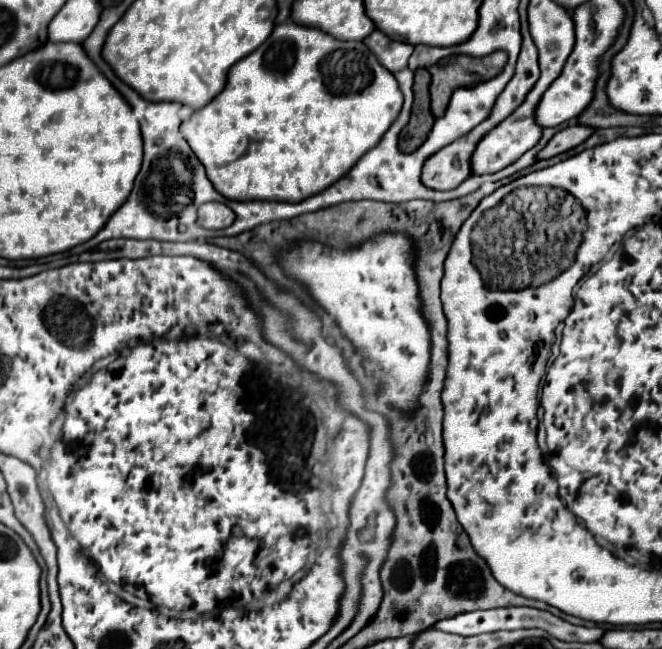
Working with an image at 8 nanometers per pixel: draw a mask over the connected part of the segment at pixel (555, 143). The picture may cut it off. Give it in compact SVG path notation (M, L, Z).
M567 126L563 130L559 130L547 144L545 148L537 154L537 160L547 160L551 156L557 156L561 152L567 152L575 146L579 146L581 142L585 142L589 136L593 134L593 128L585 128L585 126Z

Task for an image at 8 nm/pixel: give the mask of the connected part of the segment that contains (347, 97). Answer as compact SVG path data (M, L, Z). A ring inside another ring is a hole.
M283 22L279 26L275 26L275 30L271 32L271 36L249 56L245 56L241 62L237 62L231 72L229 72L229 80L227 86L223 88L223 92L219 96L215 96L207 106L203 106L201 110L193 112L189 120L185 120L181 124L181 134L187 140L187 144L191 146L191 150L195 152L195 156L201 160L201 164L205 166L207 178L211 180L213 188L225 196L227 200L237 200L237 202L247 202L247 200L265 200L265 202L303 202L309 196L315 196L319 192L323 192L325 188L329 188L331 184L335 184L339 178L343 178L353 164L369 150L373 148L381 136L389 130L389 126L393 124L393 120L397 118L399 110L403 104L403 92L399 90L399 84L395 80L395 76L385 70L379 60L373 56L373 52L369 48L365 48L363 42L343 42L343 40L335 40L333 36L317 30L317 28L307 28L307 26L299 26L295 22Z

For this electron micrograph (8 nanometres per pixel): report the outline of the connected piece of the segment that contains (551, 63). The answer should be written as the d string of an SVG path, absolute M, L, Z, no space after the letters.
M539 48L539 68L541 68L541 76L537 80L537 84L531 88L531 92L527 94L525 102L511 114L507 116L503 122L499 122L493 130L489 130L477 144L473 156L471 156L471 174L479 176L479 174L493 174L503 170L505 166L513 164L515 160L521 158L521 154L525 154L529 148L533 148L539 138L541 138L541 128L535 126L535 106L541 100L543 92L549 88L549 84L561 74L563 68L557 68L557 60L545 60L545 48Z

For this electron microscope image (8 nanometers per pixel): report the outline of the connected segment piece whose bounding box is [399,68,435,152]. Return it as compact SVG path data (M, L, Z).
M425 68L415 70L415 84L413 84L415 104L413 104L411 120L401 130L401 136L399 136L399 148L403 152L413 152L415 148L419 148L425 142L431 128L433 128L435 118L431 114L429 82L431 82L431 76L429 76L429 72Z

